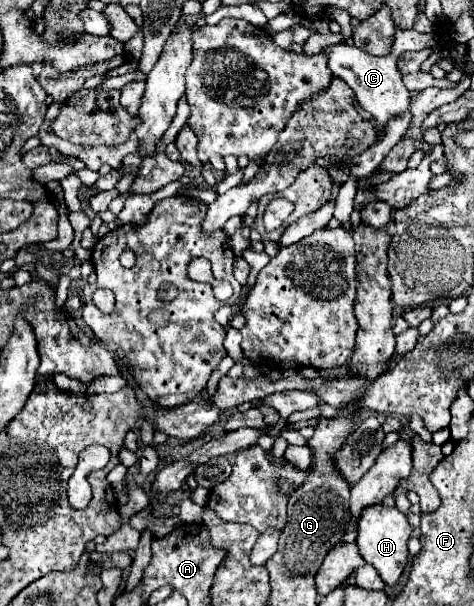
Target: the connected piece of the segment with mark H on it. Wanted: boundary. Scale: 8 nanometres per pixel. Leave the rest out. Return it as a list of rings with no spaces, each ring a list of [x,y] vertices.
[[[372,504],[370,508],[364,508],[362,514],[356,520],[358,528],[358,550],[362,558],[372,564],[382,580],[390,586],[394,586],[408,562],[408,538],[412,534],[412,526],[408,524],[408,518],[398,510],[398,508],[388,508],[384,504]]]

